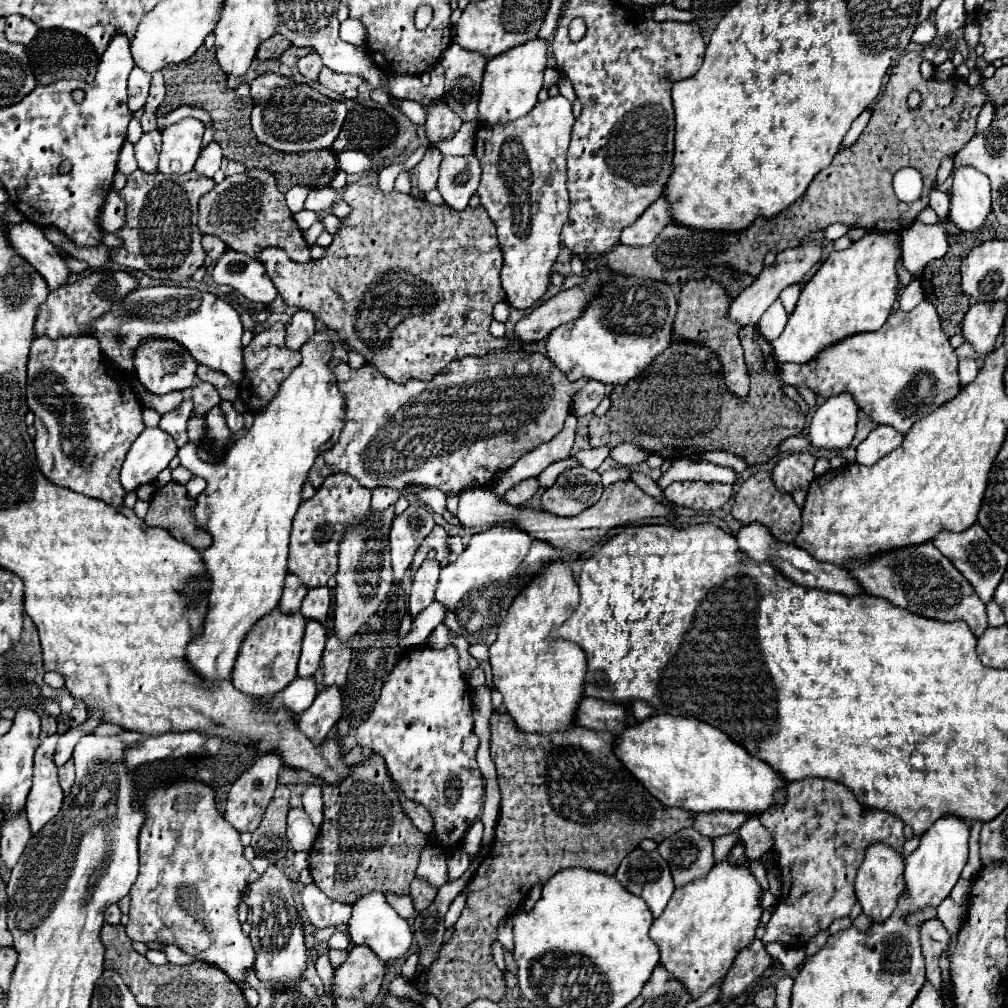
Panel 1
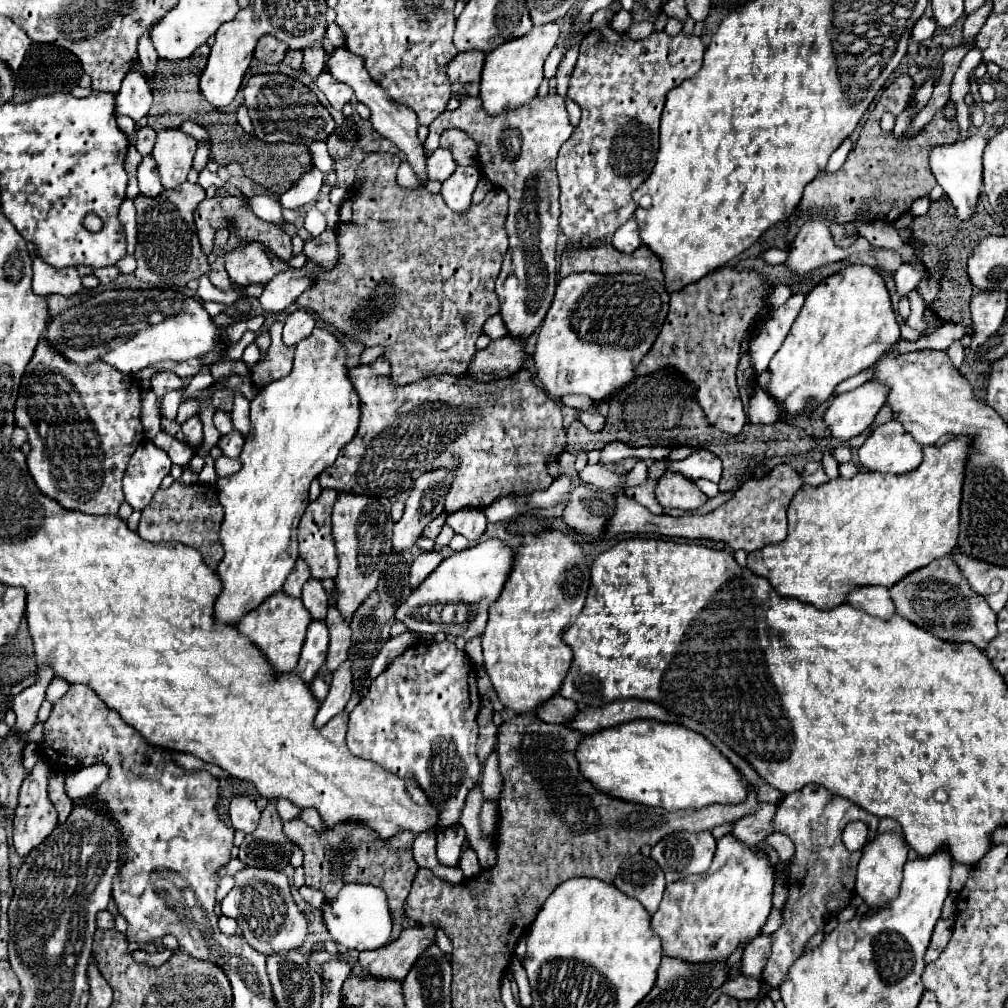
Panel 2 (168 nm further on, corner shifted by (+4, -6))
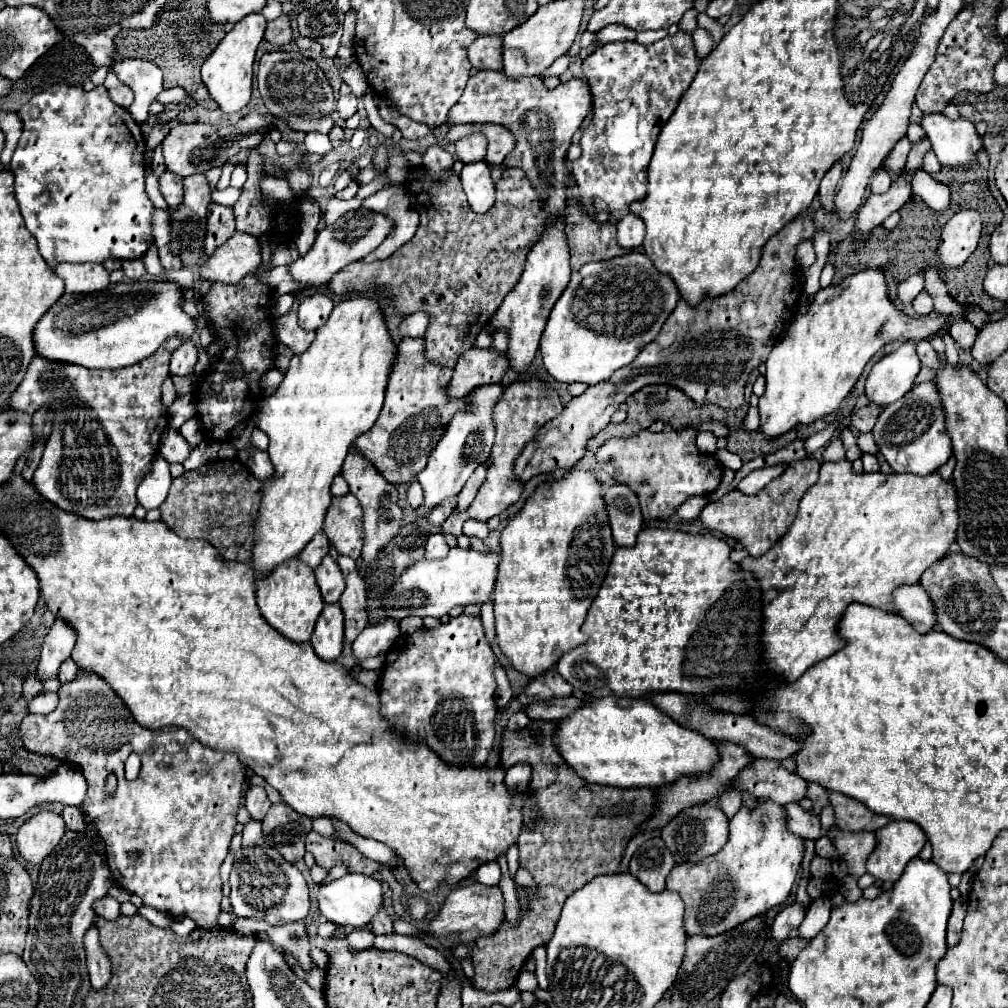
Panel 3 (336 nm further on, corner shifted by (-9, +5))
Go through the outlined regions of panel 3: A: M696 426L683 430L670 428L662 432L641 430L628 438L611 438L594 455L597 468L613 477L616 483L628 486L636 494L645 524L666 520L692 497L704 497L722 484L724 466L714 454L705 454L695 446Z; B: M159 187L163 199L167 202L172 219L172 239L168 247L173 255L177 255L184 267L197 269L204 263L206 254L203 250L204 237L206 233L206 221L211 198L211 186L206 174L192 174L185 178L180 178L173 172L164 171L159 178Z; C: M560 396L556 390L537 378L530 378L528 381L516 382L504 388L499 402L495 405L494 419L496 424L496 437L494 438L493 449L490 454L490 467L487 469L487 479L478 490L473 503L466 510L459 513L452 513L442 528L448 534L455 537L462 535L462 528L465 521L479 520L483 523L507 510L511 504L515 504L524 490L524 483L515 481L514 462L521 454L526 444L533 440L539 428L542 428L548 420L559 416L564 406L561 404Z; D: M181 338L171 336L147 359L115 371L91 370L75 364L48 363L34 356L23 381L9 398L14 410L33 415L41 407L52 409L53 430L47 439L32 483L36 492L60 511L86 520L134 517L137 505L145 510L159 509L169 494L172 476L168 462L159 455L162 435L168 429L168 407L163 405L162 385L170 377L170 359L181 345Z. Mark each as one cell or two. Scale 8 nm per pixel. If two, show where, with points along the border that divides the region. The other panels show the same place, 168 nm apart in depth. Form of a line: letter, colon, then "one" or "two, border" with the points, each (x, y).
A: one
B: two, border (183, 178), (182, 202), (170, 210)
C: one
D: two, border (158, 452), (151, 463), (150, 470), (136, 488), (135, 494), (138, 504)

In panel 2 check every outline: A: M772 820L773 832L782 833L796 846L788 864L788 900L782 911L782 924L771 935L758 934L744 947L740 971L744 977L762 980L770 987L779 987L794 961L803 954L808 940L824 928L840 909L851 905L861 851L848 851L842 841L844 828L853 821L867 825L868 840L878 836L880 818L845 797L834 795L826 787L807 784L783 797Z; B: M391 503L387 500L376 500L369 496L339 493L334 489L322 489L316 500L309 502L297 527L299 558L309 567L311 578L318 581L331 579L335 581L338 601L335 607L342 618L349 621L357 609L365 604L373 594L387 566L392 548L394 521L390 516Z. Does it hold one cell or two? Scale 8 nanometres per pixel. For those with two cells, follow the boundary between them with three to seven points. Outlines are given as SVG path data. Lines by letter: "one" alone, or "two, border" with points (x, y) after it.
A: two, border (769, 935), (770, 953), (763, 966), (760, 976), (762, 979)
B: two, border (340, 493), (333, 504), (330, 517), (330, 535), (338, 562), (334, 578)

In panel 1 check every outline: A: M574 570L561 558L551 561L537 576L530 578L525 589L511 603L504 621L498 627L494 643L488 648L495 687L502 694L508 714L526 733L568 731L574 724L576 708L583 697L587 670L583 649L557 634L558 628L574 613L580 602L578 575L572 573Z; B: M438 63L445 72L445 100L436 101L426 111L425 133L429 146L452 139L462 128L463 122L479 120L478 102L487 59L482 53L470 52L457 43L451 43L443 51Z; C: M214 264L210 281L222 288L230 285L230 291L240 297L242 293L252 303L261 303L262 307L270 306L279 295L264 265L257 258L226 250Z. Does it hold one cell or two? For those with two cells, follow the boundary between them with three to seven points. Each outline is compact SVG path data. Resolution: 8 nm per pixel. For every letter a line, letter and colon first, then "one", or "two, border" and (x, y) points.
A: one
B: two, border (444, 100), (452, 111), (462, 122)
C: one

